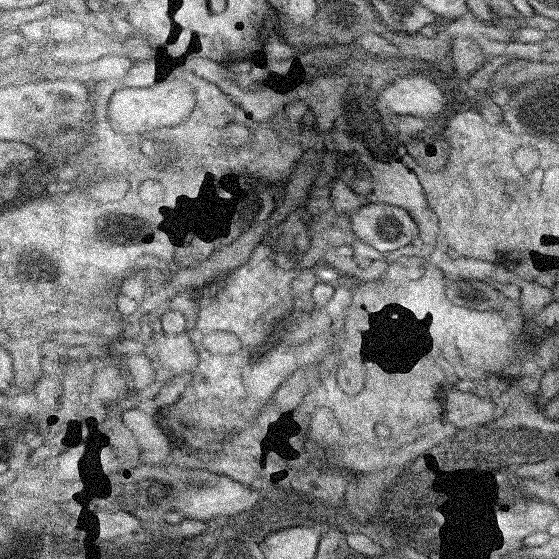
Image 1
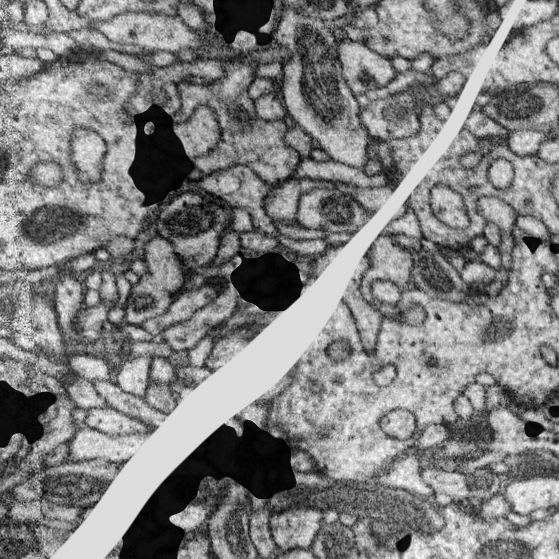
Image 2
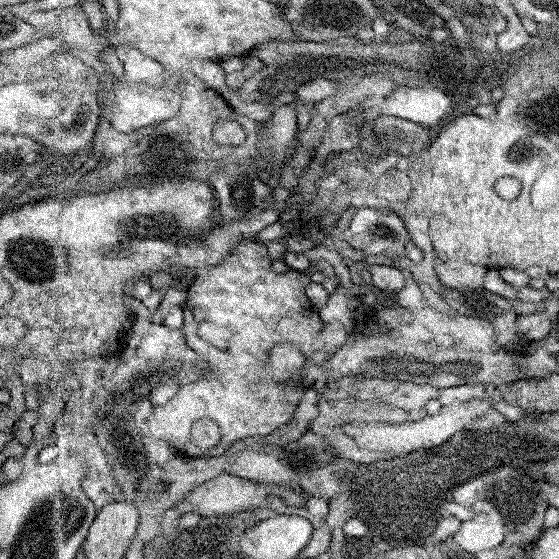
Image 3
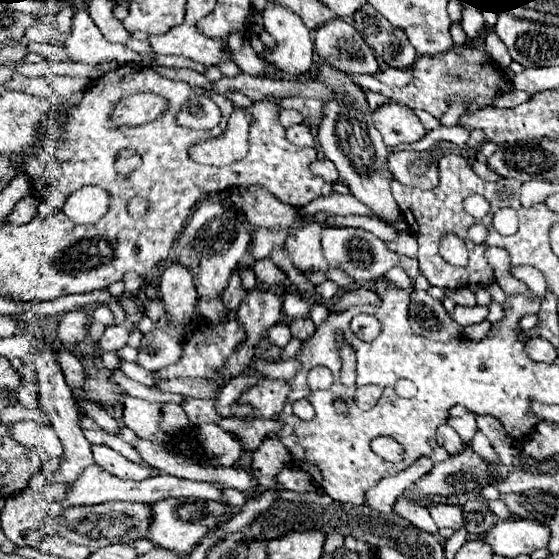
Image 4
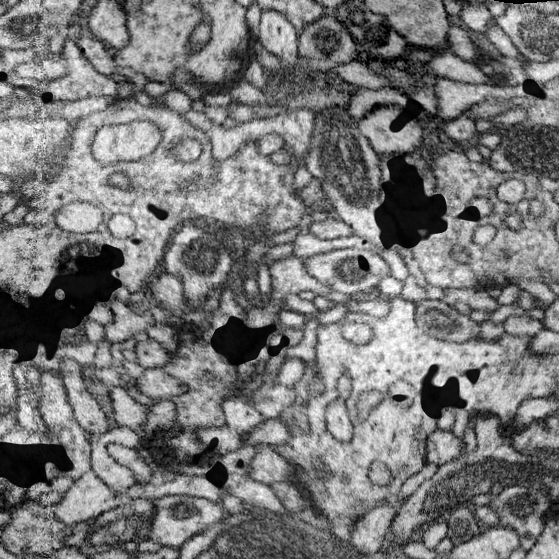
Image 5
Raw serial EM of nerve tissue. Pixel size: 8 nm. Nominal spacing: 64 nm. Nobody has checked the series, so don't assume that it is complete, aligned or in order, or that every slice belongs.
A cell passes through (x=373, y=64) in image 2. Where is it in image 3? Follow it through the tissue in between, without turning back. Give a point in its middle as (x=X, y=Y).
(x=425, y=105)

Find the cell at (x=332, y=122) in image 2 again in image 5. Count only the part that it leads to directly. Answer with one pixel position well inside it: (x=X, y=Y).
(x=345, y=161)

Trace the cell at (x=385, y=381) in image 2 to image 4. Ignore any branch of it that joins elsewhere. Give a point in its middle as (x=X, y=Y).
(x=367, y=396)

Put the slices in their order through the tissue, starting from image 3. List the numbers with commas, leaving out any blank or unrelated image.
3, 1, 5, 4, 2

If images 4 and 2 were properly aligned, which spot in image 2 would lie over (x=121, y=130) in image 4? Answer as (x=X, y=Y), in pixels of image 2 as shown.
(x=80, y=110)

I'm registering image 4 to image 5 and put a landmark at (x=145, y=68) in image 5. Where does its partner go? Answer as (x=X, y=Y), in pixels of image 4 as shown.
(x=150, y=30)

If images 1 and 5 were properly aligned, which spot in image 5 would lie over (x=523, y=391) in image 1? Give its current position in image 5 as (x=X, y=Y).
(x=496, y=423)

